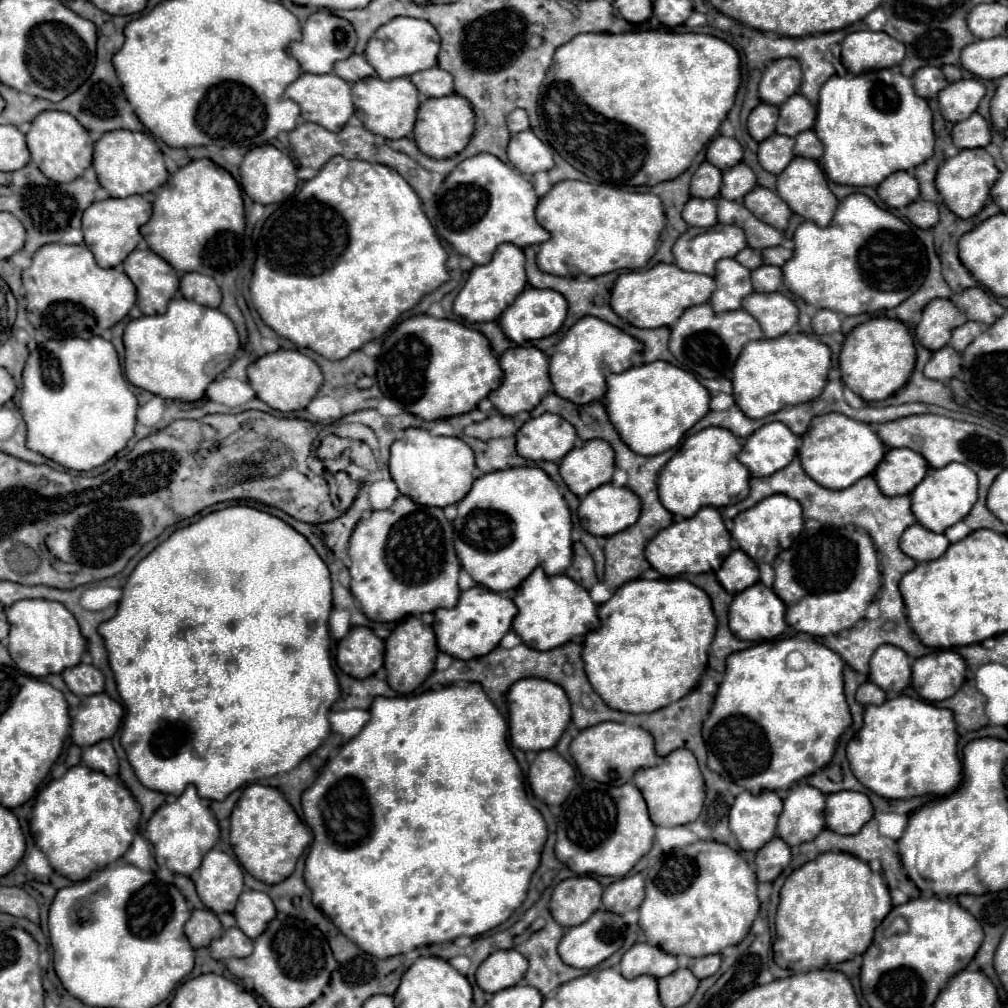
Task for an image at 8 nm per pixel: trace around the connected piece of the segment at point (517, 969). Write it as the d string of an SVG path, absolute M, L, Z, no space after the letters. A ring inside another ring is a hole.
M514 949L492 953L476 971L476 983L486 993L496 993L518 985L528 969L528 961Z

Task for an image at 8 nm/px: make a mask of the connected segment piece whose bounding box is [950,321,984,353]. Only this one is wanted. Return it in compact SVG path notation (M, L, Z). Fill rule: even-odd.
M966 321L964 325L960 325L960 327L956 327L956 329L952 331L950 345L952 345L958 353L962 353L982 331L984 331L984 325L982 325L982 323L978 323L978 321Z

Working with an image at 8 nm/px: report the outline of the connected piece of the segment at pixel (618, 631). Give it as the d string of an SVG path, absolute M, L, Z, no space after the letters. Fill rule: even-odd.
M681 577L646 581L644 578L624 583L610 601L598 607L600 629L590 631L584 639L582 661L592 689L602 701L616 711L650 713L662 709L698 686L708 663L708 649L716 633L716 615L706 591Z

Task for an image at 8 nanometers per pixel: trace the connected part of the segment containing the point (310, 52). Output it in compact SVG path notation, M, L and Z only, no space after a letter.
M320 9L308 17L308 21L302 27L302 39L292 41L288 45L290 55L300 63L302 71L306 73L330 73L336 61L348 59L356 45L356 31L350 21L332 15L328 9Z

